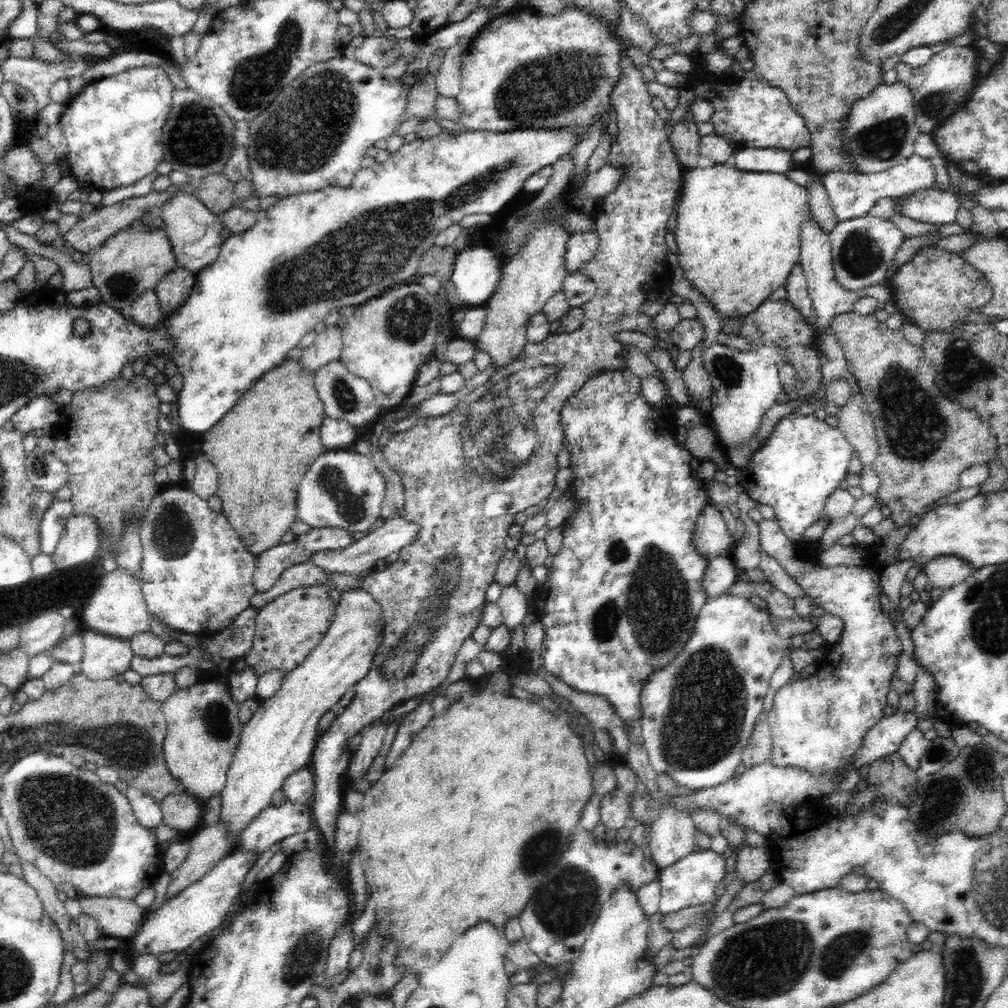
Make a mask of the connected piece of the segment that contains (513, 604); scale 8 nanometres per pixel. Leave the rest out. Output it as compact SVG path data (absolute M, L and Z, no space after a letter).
M516 581L503 588L500 598L497 600L497 606L503 614L503 625L514 632L528 613L532 601L518 590Z

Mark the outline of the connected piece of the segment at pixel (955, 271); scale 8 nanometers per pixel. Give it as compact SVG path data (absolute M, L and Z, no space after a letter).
M936 244L921 247L913 254L912 260L887 280L887 288L906 320L926 333L953 330L968 323L968 314L980 310L993 297L992 285L984 273L964 261L960 253L940 250Z

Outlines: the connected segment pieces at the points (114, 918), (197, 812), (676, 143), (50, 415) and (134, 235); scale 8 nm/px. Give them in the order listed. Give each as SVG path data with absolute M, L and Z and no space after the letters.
M78 896L82 912L93 916L104 936L124 939L142 928L147 912L134 900L99 896Z
M186 791L164 796L159 806L163 813L163 824L170 828L190 831L197 829L202 822L204 805Z
M693 118L689 123L682 120L674 126L669 136L676 160L683 170L698 167L701 159L699 148L702 137L698 134L697 124L698 122L694 122Z
M38 396L20 408L10 421L18 432L27 435L38 428L51 429L52 425L58 422L60 415L61 407L53 398Z
M132 223L108 237L92 254L89 265L102 302L128 311L138 296L155 290L160 279L176 268L177 260L165 229L148 227L146 223Z

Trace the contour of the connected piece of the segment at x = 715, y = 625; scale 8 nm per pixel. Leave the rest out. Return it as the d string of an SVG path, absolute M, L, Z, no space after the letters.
M729 593L723 594L716 598L708 598L704 607L700 610L697 620L692 630L692 636L684 644L680 654L664 668L652 672L640 692L640 706L642 709L641 720L641 737L643 738L645 749L648 751L649 763L659 773L665 772L678 783L680 786L688 787L692 790L699 791L710 787L724 784L727 780L736 776L736 769L743 762L742 755L744 747L748 744L753 728L759 719L759 714L763 712L764 696L768 692L768 685L772 678L773 672L780 666L780 661L784 658L784 648L786 639L777 633L778 622L770 613L762 612L758 606L750 602L750 598L743 598Z

